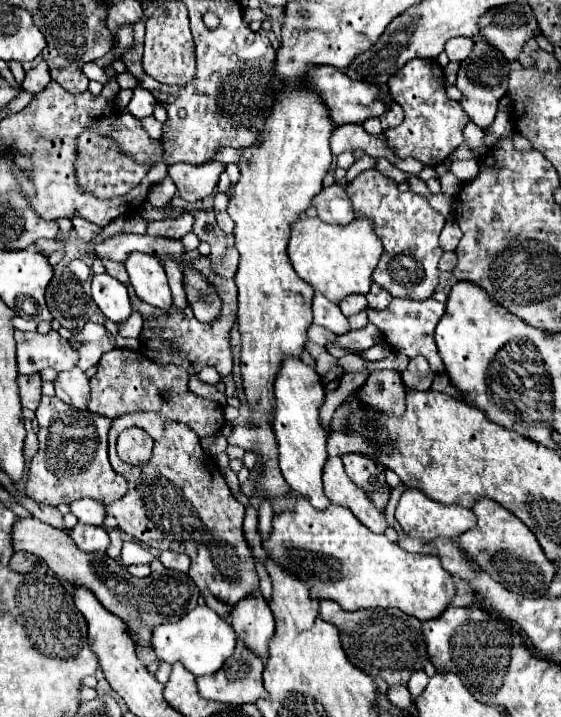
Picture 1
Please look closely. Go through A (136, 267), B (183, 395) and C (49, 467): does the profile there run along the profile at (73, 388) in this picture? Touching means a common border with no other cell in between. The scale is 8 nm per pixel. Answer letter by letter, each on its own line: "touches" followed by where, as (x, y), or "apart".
A: apart
B: touches (89, 394)
C: touches (68, 403)

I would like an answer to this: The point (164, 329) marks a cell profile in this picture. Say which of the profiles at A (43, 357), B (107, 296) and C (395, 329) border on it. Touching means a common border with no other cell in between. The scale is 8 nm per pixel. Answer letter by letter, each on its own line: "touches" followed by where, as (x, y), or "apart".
A: apart
B: touches (125, 287)
C: apart

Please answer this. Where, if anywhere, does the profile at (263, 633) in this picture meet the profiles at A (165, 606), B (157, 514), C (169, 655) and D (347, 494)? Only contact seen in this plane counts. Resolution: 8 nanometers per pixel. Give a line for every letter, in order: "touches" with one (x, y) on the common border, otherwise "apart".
A: apart
B: touches (244, 597)
C: touches (233, 629)
D: apart

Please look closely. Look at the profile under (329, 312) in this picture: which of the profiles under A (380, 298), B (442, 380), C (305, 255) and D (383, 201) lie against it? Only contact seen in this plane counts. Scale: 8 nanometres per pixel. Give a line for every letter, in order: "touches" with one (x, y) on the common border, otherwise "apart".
A: apart
B: apart
C: touches (326, 297)
D: apart

